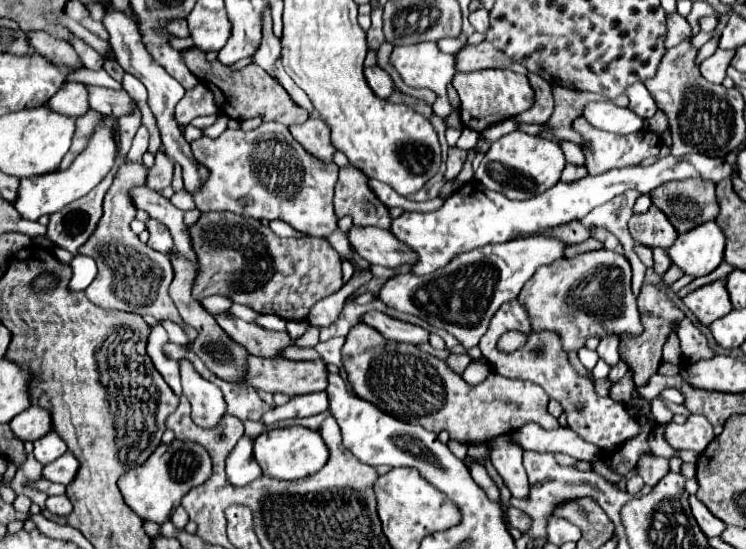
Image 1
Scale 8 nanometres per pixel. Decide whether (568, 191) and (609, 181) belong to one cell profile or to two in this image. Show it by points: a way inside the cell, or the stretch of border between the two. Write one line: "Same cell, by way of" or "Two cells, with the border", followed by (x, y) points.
Same cell, by way of (588, 193)

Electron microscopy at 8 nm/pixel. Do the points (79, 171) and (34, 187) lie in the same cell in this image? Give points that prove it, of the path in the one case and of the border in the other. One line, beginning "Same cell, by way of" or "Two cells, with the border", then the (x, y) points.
Same cell, by way of (60, 186)

